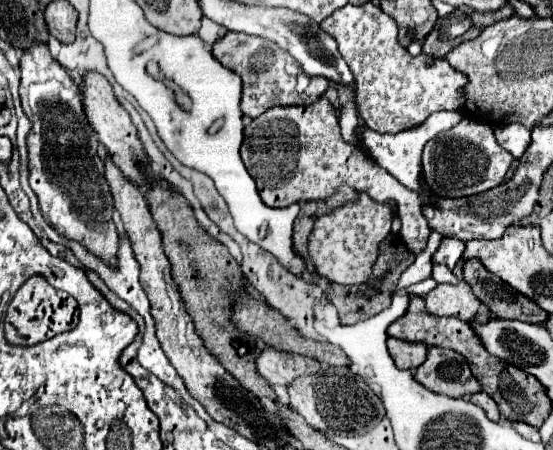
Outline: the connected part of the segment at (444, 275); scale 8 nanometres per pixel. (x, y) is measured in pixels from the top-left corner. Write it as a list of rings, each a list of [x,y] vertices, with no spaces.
[[[434,266],[434,274],[432,274],[432,278],[438,282],[438,284],[458,284],[458,278],[450,272],[450,270],[446,270],[446,266]]]

